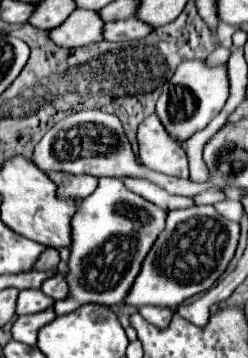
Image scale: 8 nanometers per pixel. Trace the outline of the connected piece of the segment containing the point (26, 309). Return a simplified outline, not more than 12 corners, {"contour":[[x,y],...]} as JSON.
{"contour":[[39,289],[19,293],[17,315],[31,315],[53,307],[55,299]]}

